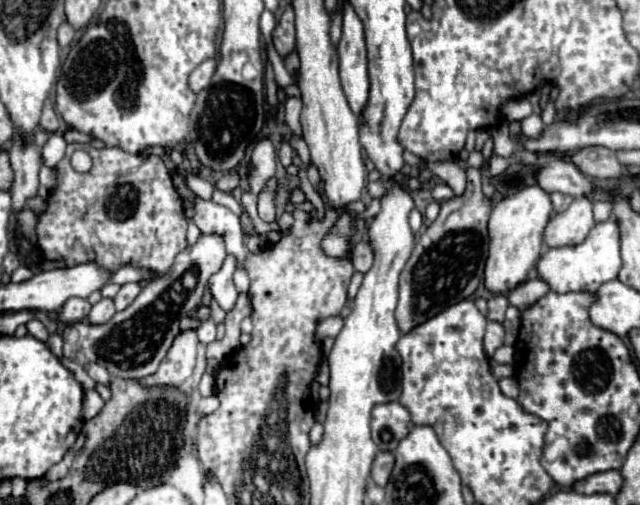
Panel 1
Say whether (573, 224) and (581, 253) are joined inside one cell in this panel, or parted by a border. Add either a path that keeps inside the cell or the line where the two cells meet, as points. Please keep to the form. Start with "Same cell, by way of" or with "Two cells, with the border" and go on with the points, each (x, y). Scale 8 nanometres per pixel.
Two cells, with the border (546, 248), (561, 248), (562, 246), (575, 246), (576, 244), (581, 244), (590, 235), (592, 228), (594, 228), (594, 226), (597, 223)

